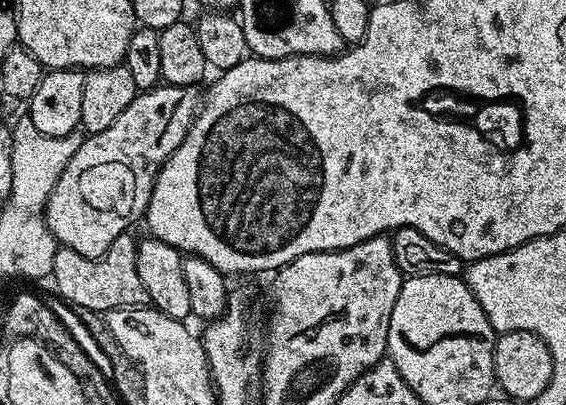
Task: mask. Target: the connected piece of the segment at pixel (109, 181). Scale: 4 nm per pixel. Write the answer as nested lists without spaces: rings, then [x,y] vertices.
[[[158,85],[150,91],[142,91],[119,113],[119,117],[103,133],[82,138],[79,149],[69,158],[59,181],[51,189],[51,197],[45,206],[45,224],[60,246],[75,249],[88,259],[97,259],[115,241],[115,237],[130,230],[133,218],[144,216],[151,189],[159,169],[179,149],[187,129],[193,124],[199,106],[197,87],[171,87]]]

